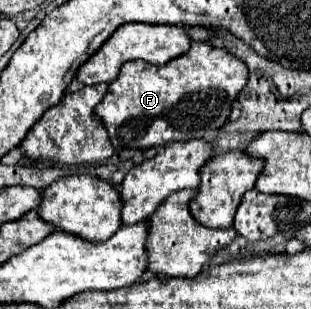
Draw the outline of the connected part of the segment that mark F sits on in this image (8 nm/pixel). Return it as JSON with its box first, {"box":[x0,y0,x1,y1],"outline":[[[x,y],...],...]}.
{"box":[94,42,248,150],"outline":[[[192,42],[192,50],[184,58],[170,60],[164,66],[152,66],[142,60],[126,62],[120,70],[120,76],[108,84],[104,100],[96,106],[94,114],[100,118],[102,126],[108,130],[108,136],[116,150],[148,150],[154,146],[166,146],[168,142],[188,142],[188,140],[214,140],[218,130],[224,126],[232,104],[236,102],[238,92],[248,82],[248,68],[236,56],[224,48],[214,48],[208,42]]]}

